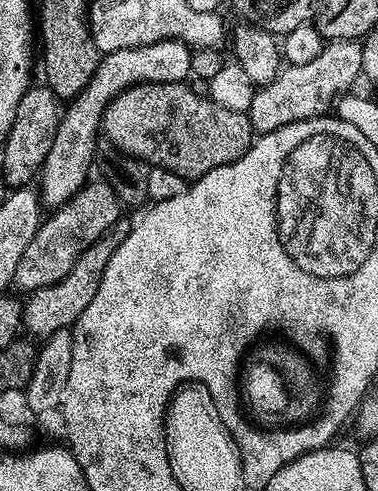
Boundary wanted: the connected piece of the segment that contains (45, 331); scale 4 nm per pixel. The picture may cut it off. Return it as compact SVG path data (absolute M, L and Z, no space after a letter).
M121 216L118 221L115 222L115 225L113 225L111 232L103 235L90 245L89 248L77 258L77 263L73 264L73 268L70 269L70 272L62 277L61 280L55 282L55 284L45 285L40 289L32 291L28 295L29 300L26 299L24 301L23 328L25 332L27 330L30 333L28 334L30 337L42 340L52 335L55 331L68 329L74 325L81 312L89 306L90 301L93 300L94 296L97 294L97 288L100 287L101 276L108 266L108 260L112 258L113 252L116 251L119 244L123 242L123 238L127 236L128 232L131 230L133 225L132 221L128 221L126 218L125 216Z

